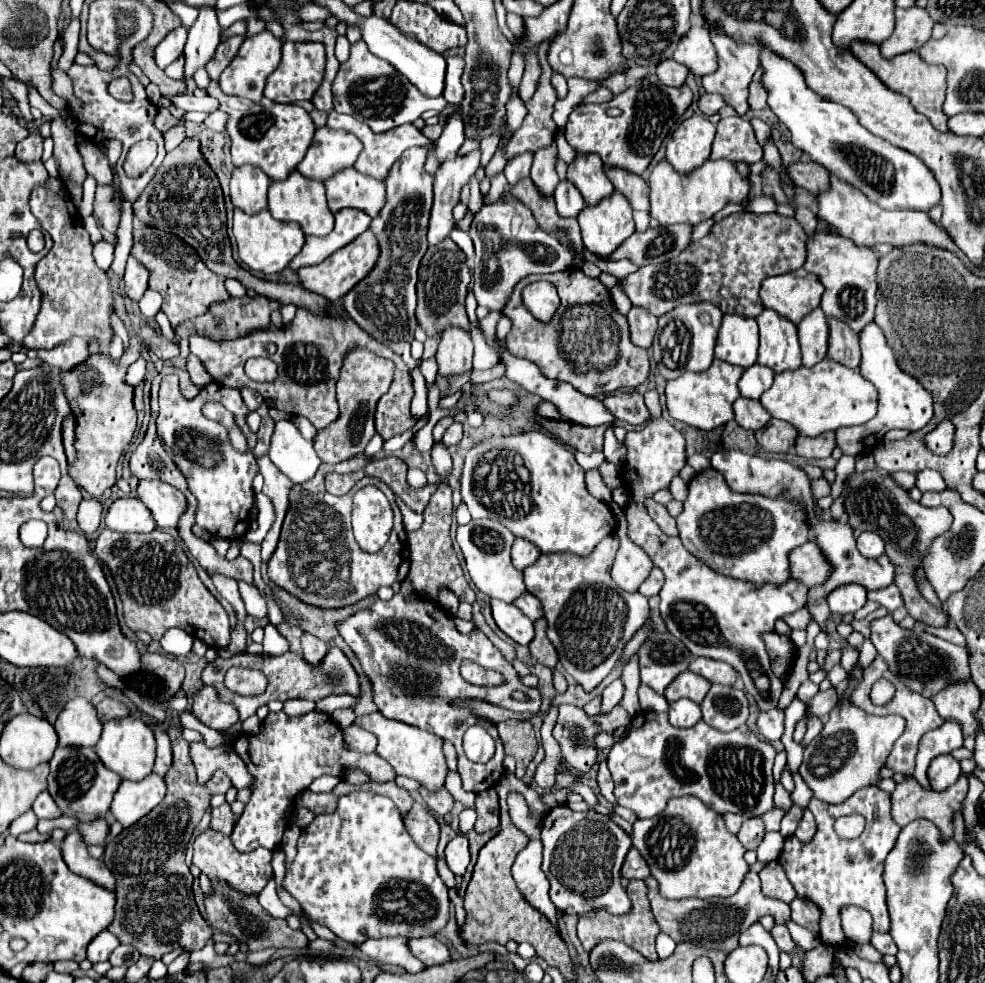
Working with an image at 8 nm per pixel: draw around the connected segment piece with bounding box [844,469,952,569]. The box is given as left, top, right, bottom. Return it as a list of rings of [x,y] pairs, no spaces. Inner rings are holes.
[[[870,469],[864,473],[852,473],[848,477],[844,509],[848,513],[848,525],[854,531],[876,531],[886,541],[886,555],[896,565],[908,565],[916,569],[922,565],[922,557],[934,537],[948,531],[952,515],[948,509],[930,509],[910,499],[908,491],[900,487],[890,473]]]

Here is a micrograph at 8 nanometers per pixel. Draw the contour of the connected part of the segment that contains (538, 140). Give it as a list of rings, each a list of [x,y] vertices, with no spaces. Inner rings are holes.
[[[544,40],[538,45],[538,59],[542,65],[542,75],[538,84],[538,89],[534,94],[532,100],[524,103],[526,109],[528,109],[528,115],[524,117],[524,123],[520,129],[516,129],[512,133],[512,137],[506,141],[504,145],[504,157],[506,161],[514,159],[518,153],[524,153],[524,151],[530,151],[530,153],[536,153],[538,149],[544,149],[544,147],[550,147],[552,141],[554,141],[554,133],[556,133],[556,123],[552,121],[552,113],[554,113],[554,103],[556,103],[556,91],[551,85],[551,76],[553,74],[552,68],[547,61],[547,51],[549,47],[549,40]]]

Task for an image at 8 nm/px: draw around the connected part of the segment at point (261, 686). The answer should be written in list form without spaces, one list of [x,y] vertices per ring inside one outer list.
[[[232,667],[226,671],[224,683],[230,691],[240,695],[260,695],[266,689],[266,677],[256,669]]]

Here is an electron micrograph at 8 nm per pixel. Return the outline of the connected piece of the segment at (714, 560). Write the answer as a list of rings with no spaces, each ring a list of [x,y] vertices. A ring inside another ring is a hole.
[[[704,469],[688,485],[684,511],[678,515],[678,531],[684,547],[712,571],[742,579],[754,587],[782,585],[790,579],[788,555],[808,541],[806,511],[792,501],[766,495],[734,493],[716,469]]]

